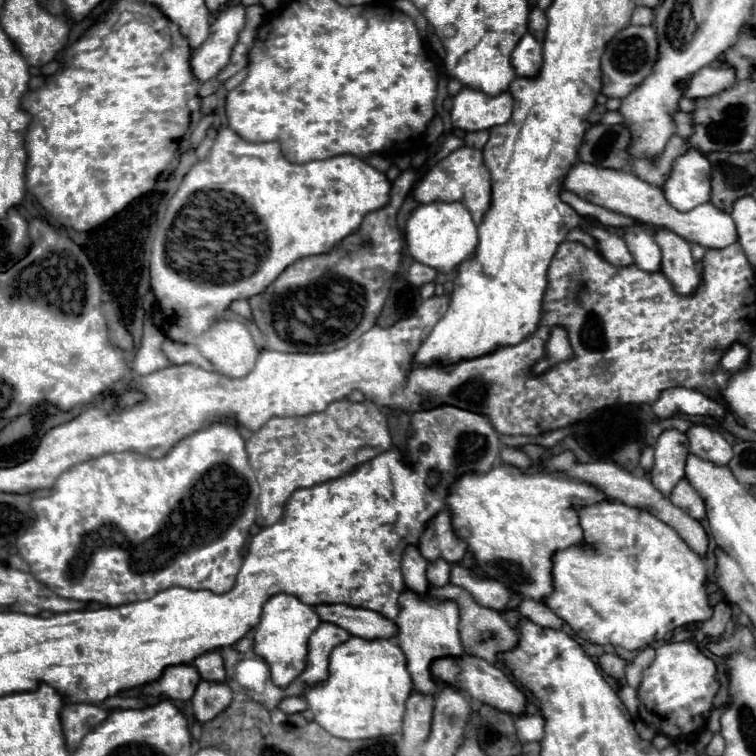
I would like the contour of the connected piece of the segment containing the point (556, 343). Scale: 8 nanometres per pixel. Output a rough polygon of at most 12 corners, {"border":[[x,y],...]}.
{"border":[[554,327],[546,343],[546,355],[534,365],[544,373],[550,365],[572,357],[568,335]]}

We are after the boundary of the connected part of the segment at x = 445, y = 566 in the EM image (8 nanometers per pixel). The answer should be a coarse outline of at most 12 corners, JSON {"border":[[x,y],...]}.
{"border":[[428,563],[428,581],[442,587],[450,581],[450,563]]}

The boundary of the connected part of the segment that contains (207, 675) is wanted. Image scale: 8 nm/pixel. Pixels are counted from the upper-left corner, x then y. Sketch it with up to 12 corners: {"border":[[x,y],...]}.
{"border":[[218,651],[194,659],[206,681],[224,681],[224,663]]}

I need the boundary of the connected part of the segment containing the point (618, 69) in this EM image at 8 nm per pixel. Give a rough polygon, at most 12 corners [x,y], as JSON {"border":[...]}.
{"border":[[628,25],[602,55],[602,93],[628,97],[658,59],[656,29]]}

